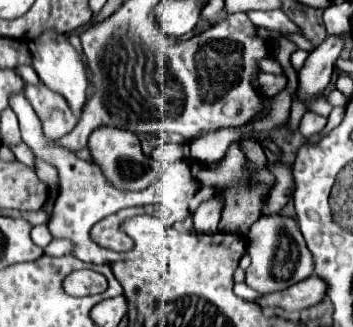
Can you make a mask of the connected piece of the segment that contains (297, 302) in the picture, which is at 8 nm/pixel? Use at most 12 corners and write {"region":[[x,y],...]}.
{"region":[[317,276],[253,300],[261,310],[303,310],[323,300]]}

